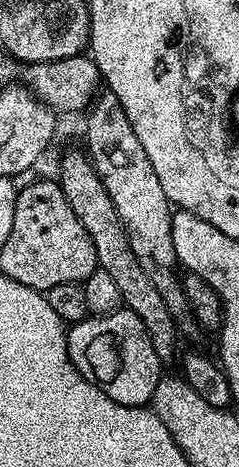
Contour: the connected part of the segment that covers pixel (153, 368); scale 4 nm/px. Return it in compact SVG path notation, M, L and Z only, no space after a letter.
M119 309L110 315L87 317L84 321L73 324L66 333L66 348L70 354L70 363L82 374L82 378L97 385L105 395L112 397L112 401L125 407L145 408L156 393L156 385L164 374L164 361L156 349L152 349L144 321L140 321L140 317L136 317L136 313L129 309Z

